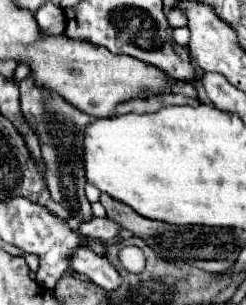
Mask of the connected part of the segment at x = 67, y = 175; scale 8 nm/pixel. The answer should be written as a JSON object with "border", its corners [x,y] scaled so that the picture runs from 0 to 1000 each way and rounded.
{"border":[[[106,249],[73,282],[81,282],[81,354],[98,367],[98,387],[163,452],[171,518],[195,551],[187,603],[211,636],[211,656],[260,669],[301,715],[366,728],[382,708],[374,708],[366,662],[341,636],[350,584],[333,544],[333,446],[341,446],[341,413],[366,400],[366,380],[260,334],[236,308],[146,289],[130,249]]]}

